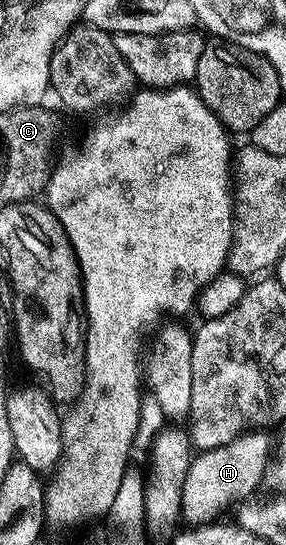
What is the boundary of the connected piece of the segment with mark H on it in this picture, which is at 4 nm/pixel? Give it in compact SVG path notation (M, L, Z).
M262 429L248 430L218 448L203 450L191 458L186 475L180 482L179 505L181 518L190 525L215 522L225 507L236 502L254 489L254 482L261 480L266 472L270 439Z

